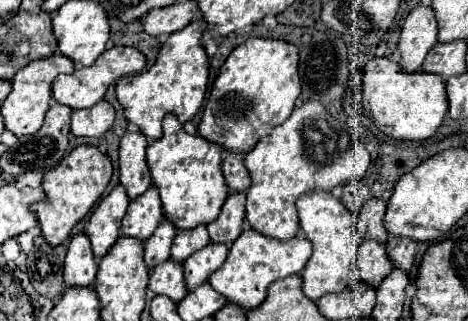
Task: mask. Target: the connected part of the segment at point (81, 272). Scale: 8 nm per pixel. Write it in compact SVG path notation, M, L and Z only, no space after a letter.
M87 233L73 235L63 265L65 285L91 285L95 281L95 273L97 273L97 257L93 255Z

